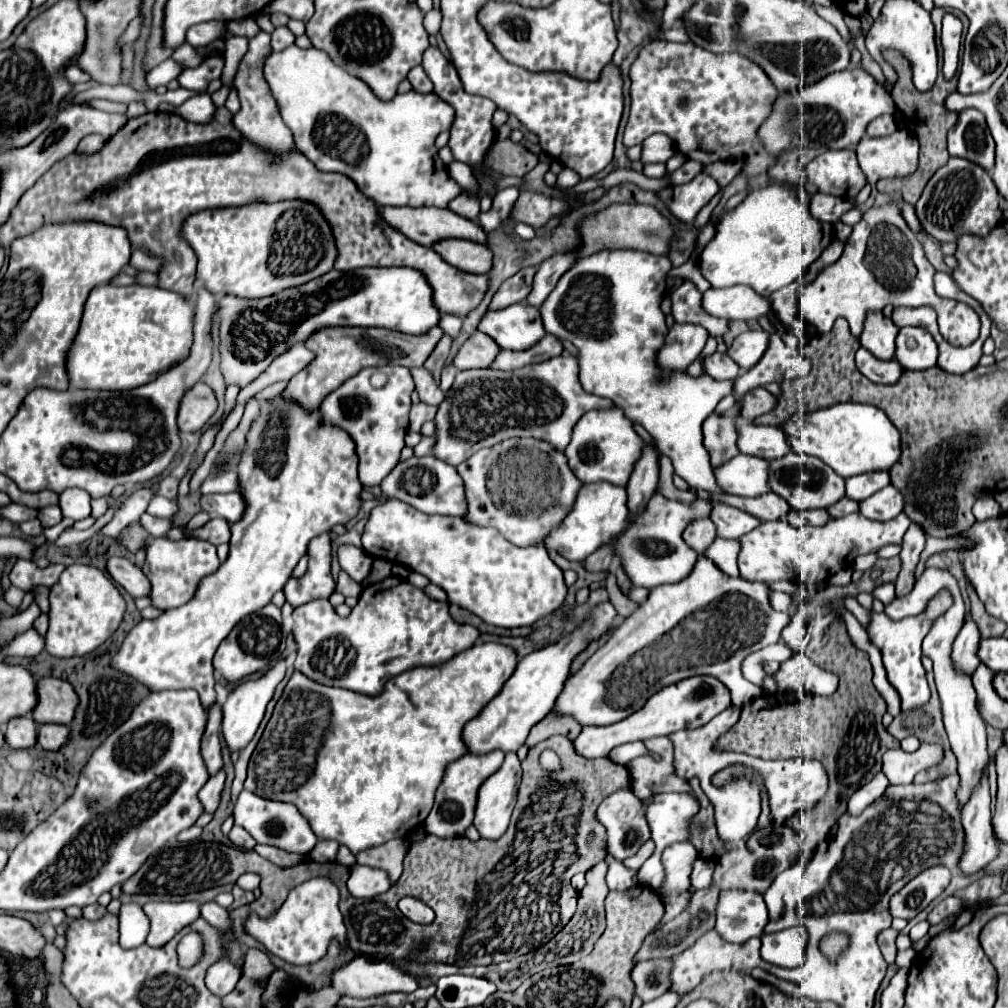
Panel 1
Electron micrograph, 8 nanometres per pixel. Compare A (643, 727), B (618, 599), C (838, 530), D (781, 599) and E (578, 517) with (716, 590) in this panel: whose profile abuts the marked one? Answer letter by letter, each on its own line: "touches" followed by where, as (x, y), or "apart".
A: touches (663, 688)
B: touches (629, 614)
C: touches (751, 581)
D: touches (770, 603)
E: touches (669, 582)

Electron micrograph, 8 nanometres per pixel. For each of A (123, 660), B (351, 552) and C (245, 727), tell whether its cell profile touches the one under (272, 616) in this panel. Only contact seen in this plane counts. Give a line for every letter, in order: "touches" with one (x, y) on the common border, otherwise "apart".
A: touches (231, 630)
B: apart
C: touches (259, 672)

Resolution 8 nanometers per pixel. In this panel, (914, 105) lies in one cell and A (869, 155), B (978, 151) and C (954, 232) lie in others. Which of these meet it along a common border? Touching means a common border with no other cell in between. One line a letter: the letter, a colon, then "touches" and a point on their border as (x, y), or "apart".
A: touches (917, 159)
B: touches (947, 132)
C: touches (929, 178)

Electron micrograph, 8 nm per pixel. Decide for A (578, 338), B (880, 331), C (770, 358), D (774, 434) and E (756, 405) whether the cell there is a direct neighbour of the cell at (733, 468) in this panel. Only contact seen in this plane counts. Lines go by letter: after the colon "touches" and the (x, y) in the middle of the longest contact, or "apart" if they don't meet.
A: touches (716, 480)
B: apart
C: apart
D: touches (755, 456)
E: apart

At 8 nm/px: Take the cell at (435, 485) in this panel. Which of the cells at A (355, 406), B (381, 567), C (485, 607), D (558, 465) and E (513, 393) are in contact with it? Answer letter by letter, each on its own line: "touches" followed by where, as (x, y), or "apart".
A: touches (388, 473)
B: apart
C: touches (421, 510)
D: touches (464, 490)
E: touches (442, 460)

